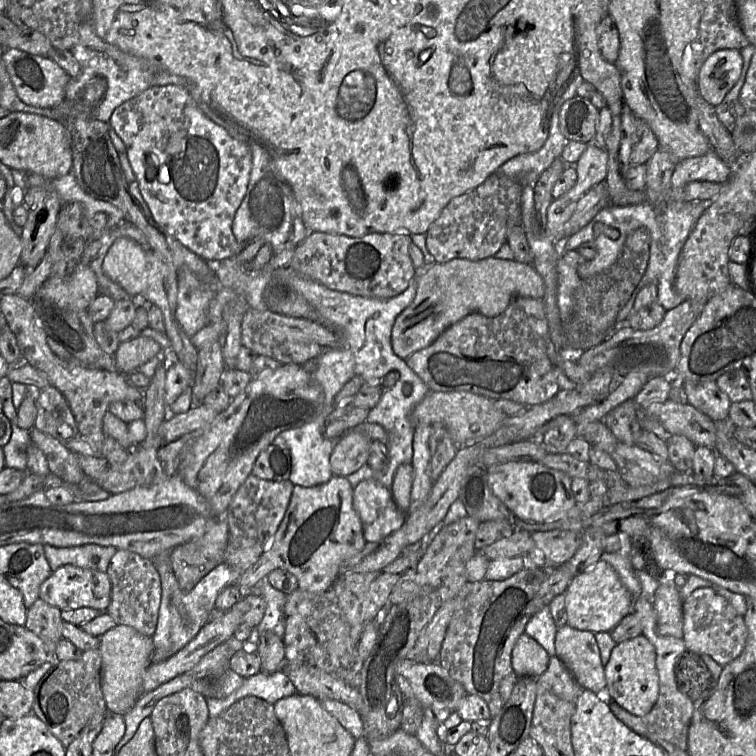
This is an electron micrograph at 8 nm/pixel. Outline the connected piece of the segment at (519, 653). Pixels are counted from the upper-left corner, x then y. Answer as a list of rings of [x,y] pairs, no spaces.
[[[525,632],[517,639],[512,653],[512,667],[518,678],[538,678],[549,664],[547,651]]]

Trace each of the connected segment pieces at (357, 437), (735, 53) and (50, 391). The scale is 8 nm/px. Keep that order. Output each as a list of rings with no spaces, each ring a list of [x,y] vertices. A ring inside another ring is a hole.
[[[356,431],[345,433],[329,459],[333,475],[347,477],[368,464],[372,441],[369,436]]]
[[[724,49],[711,54],[698,73],[697,87],[700,95],[716,107],[737,83],[742,67],[740,50]]]
[[[53,385],[35,390],[36,418],[34,427],[66,443],[79,435],[78,426],[62,392]]]

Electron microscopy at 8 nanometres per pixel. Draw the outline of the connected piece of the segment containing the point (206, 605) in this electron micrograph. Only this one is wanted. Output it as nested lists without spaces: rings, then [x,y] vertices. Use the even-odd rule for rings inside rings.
[[[168,560],[164,564],[158,564],[157,568],[161,577],[161,603],[157,627],[152,639],[157,651],[167,651],[168,656],[171,656],[186,646],[208,622],[208,614],[214,608],[218,593],[223,588],[235,584],[241,573],[222,562],[205,575],[189,592],[183,593]],[[172,596],[173,604],[171,604],[170,613],[168,604]]]

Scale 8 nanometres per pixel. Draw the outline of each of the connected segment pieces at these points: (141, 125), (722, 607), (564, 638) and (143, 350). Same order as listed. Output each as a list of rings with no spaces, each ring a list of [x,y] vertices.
[[[176,84],[152,86],[125,101],[113,111],[109,124],[126,146],[131,167],[154,220],[206,261],[236,257],[244,245],[235,239],[232,224],[248,187],[252,167],[249,143],[208,118],[187,89]]]
[[[713,589],[694,590],[682,601],[683,641],[687,650],[697,655],[707,654],[722,667],[735,660],[743,651],[747,640],[744,619],[732,605]]]
[[[566,624],[556,631],[555,650],[556,656],[584,689],[605,692],[604,666],[594,633]]]
[[[141,334],[131,341],[121,343],[115,354],[115,360],[119,372],[129,375],[138,371],[138,368],[149,360],[161,355],[161,345]]]

